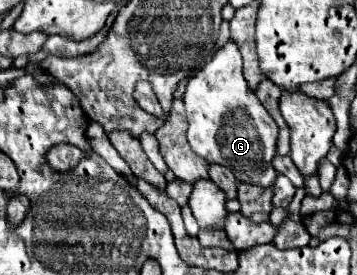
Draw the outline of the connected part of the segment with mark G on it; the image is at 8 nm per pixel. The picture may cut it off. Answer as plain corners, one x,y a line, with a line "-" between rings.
229,40
211,62
203,66
187,82
183,96
187,112
187,142
191,150
207,162
227,166
239,182
253,186
273,186
277,172
271,164
279,128
267,114
259,98
251,92
243,78
243,60
237,44

